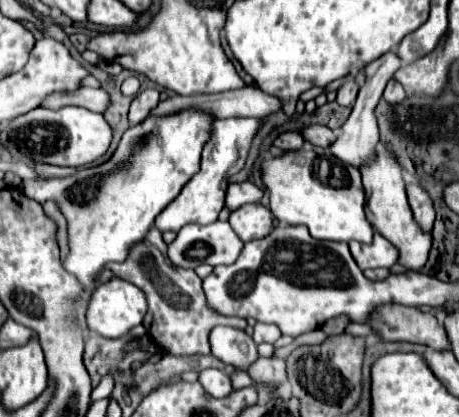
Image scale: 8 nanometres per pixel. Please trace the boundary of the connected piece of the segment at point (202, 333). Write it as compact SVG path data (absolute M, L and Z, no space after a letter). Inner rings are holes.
M151 228L151 232L145 236L137 248L131 250L125 264L109 264L119 278L139 286L149 302L147 316L143 320L143 326L147 328L149 336L159 342L159 346L175 356L193 356L193 354L209 354L209 332L213 326L235 326L245 330L247 322L243 318L227 318L219 312L213 312L209 308L205 294L201 290L201 278L191 268L177 268L167 258L167 244L157 228Z

